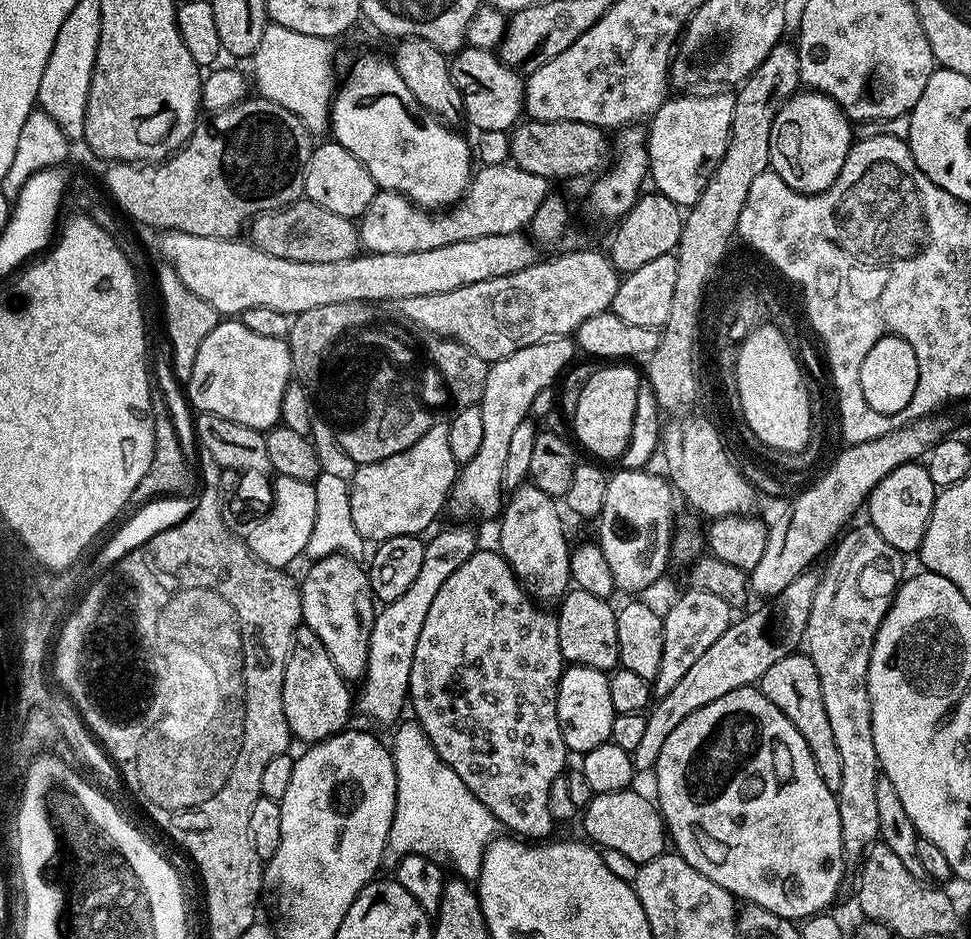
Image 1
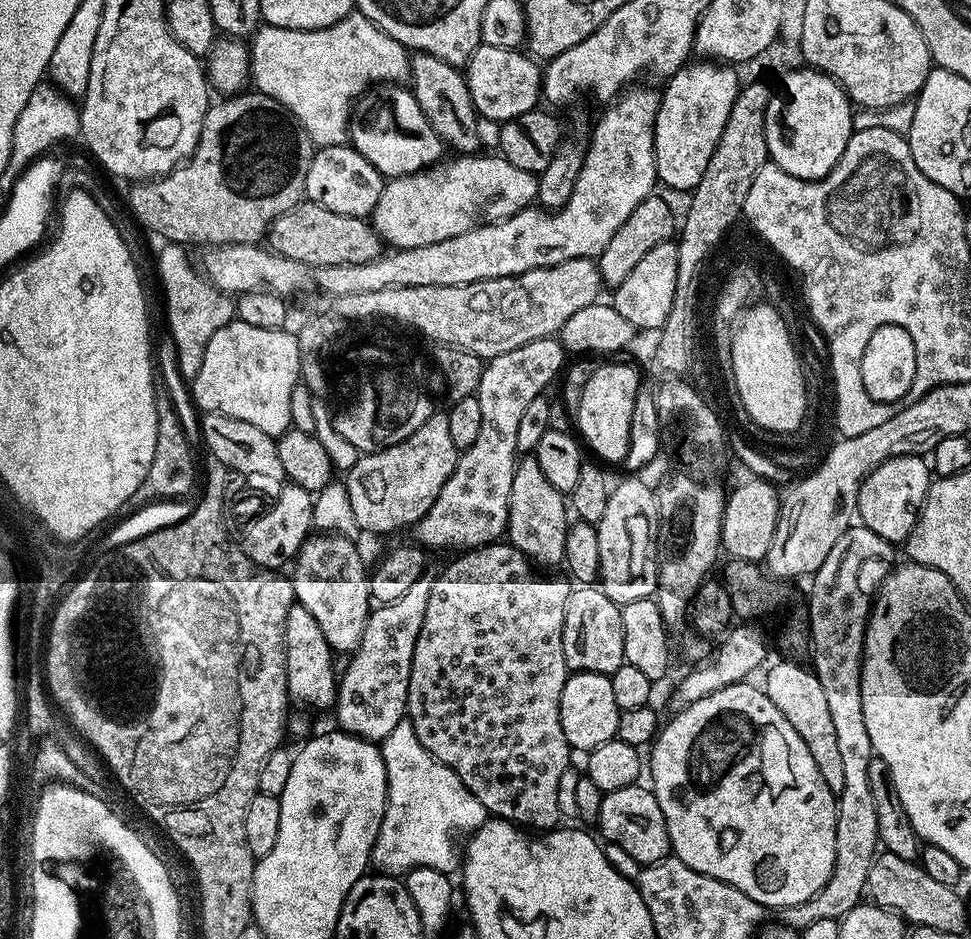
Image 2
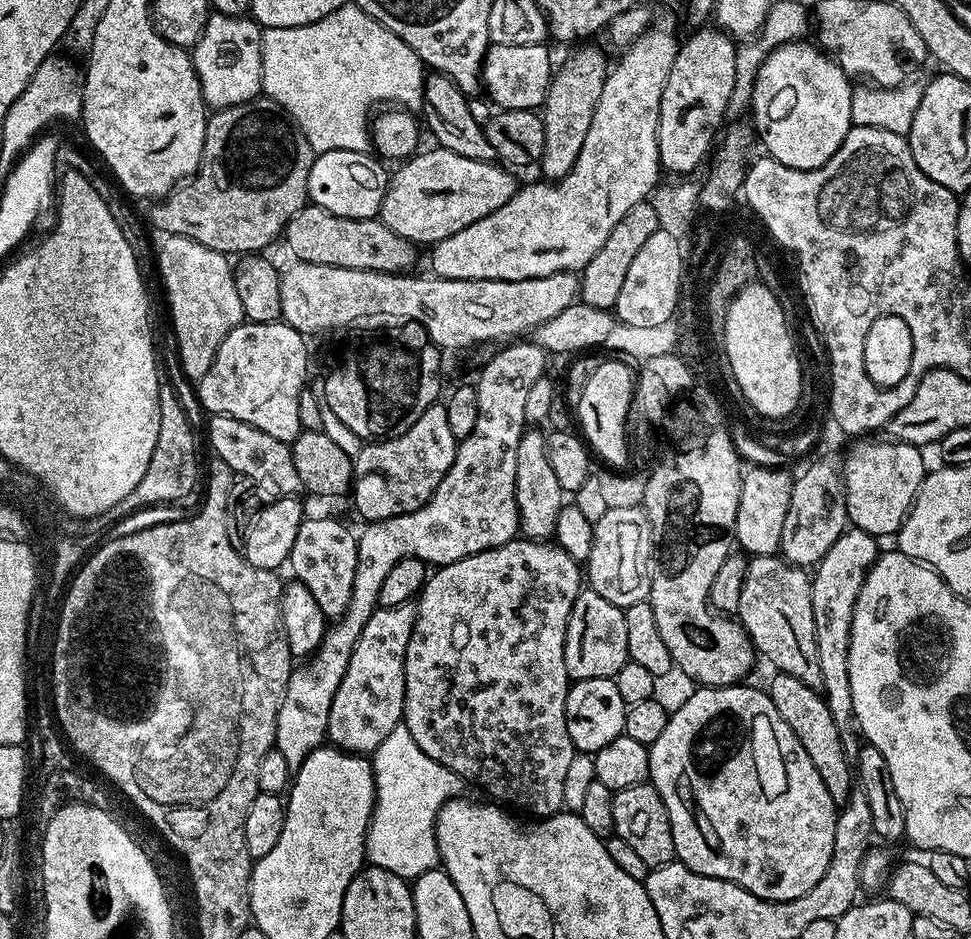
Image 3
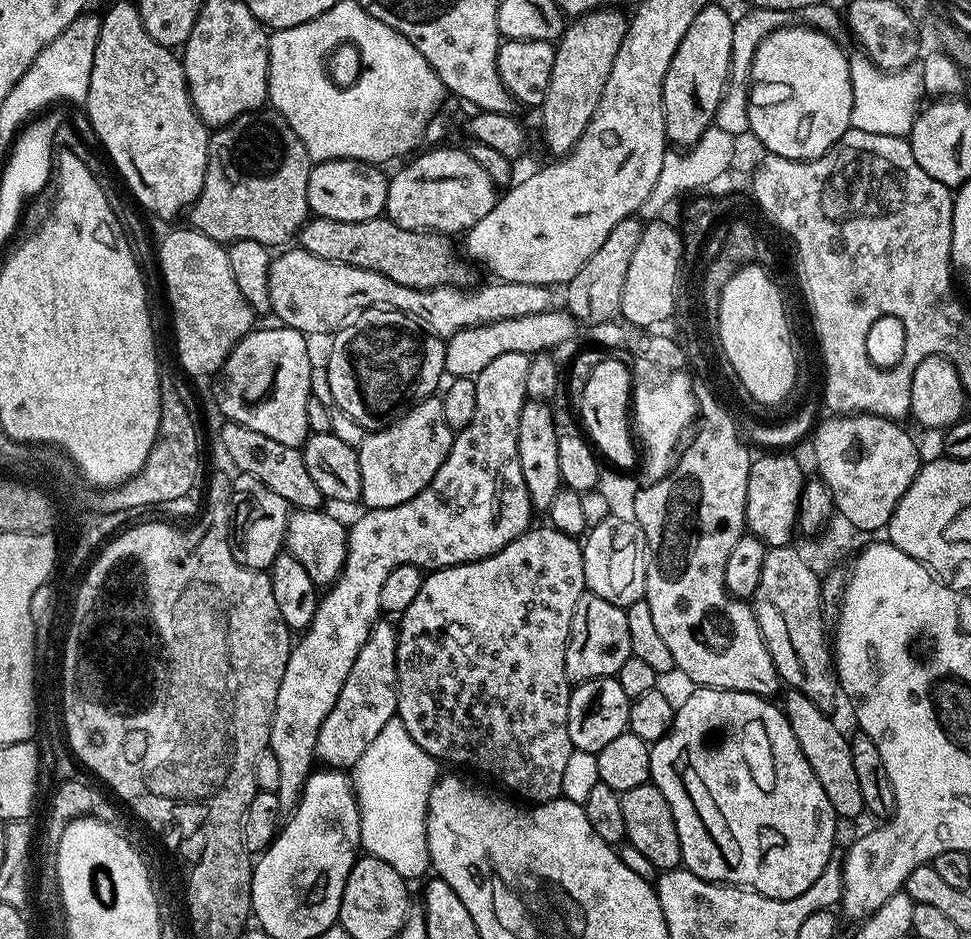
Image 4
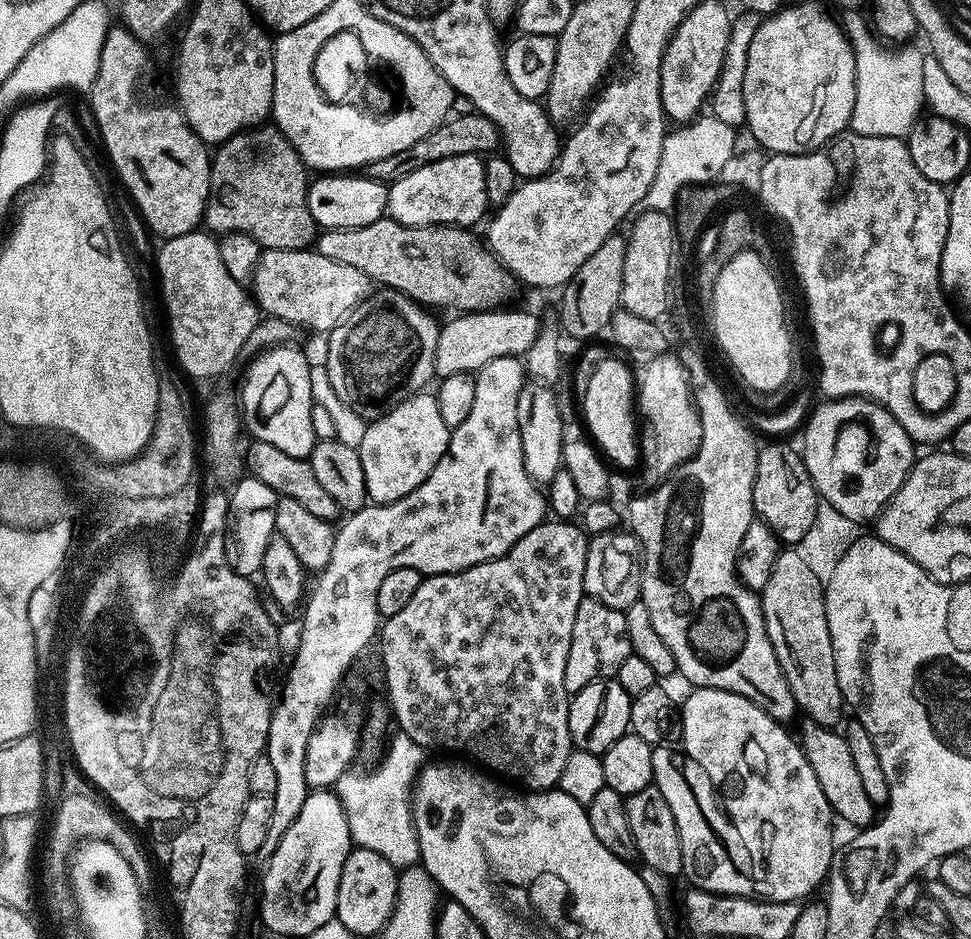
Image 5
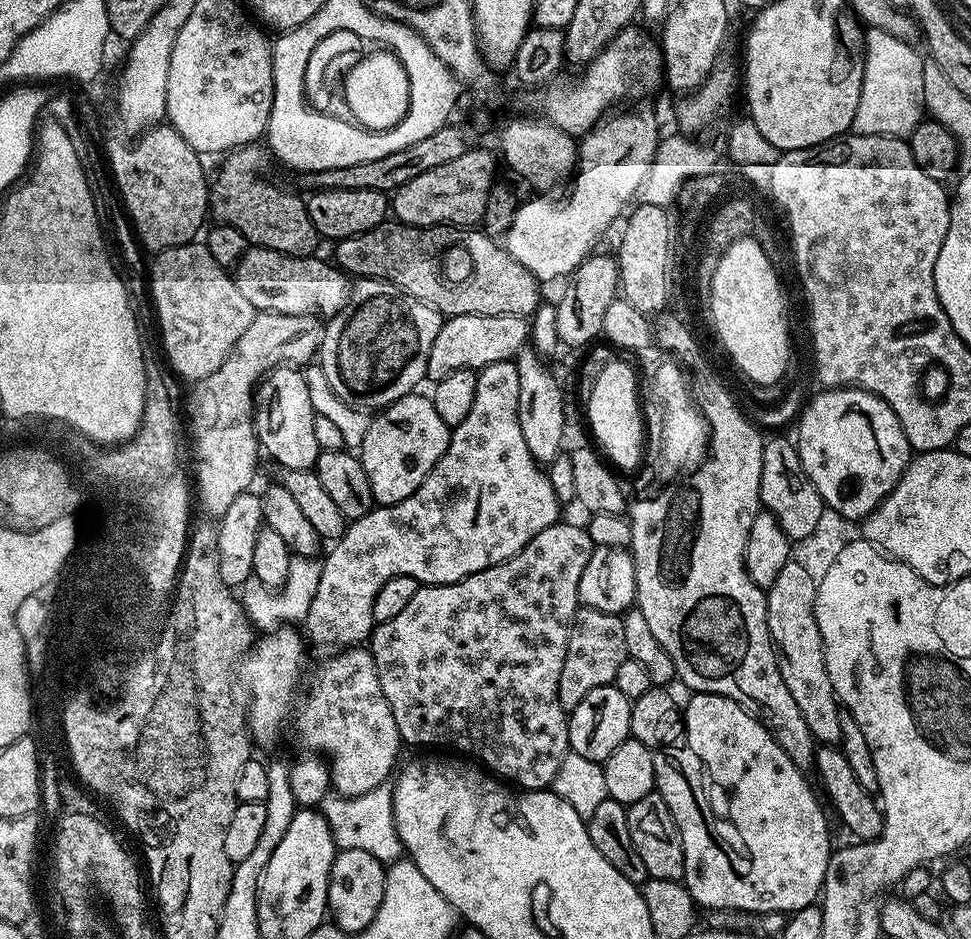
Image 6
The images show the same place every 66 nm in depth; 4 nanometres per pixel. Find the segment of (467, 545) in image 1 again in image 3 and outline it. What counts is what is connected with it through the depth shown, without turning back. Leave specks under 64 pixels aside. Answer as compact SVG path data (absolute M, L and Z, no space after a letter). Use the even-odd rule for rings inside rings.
M409 602L397 608L377 607L370 614L366 626L362 626L362 634L358 634L358 642L354 646L354 654L350 654L350 666L346 666L346 674L342 674L342 682L330 702L330 718L328 719L327 739L335 747L346 752L371 754L394 726L398 726L404 718L404 695L406 694L406 674L404 659L406 646L410 646L410 634L416 621L415 603Z

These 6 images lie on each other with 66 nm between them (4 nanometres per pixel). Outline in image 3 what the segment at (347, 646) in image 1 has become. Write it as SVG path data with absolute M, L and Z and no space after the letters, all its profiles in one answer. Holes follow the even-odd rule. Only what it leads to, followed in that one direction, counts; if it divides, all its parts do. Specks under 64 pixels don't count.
M316 516L313 520L312 517L305 518L300 523L290 557L291 575L310 590L325 618L339 618L348 608L354 586L354 570L358 566L357 539L357 533L352 533L340 520Z

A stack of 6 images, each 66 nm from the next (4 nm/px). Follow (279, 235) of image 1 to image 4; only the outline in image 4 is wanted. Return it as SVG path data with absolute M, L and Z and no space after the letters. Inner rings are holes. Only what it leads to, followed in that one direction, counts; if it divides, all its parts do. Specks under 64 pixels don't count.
M312 216L298 233L299 247L314 258L342 262L362 270L386 274L386 278L411 288L466 288L477 283L477 269L456 257L456 248L447 235L439 232L415 232L398 226L387 218L366 222L334 222L334 218ZM464 263L464 264L463 264ZM472 268L473 269L472 269Z

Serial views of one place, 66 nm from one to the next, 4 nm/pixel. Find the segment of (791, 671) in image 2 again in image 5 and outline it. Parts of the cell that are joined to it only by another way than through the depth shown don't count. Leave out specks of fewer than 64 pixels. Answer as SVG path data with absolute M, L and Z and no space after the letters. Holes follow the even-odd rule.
M811 722L805 723L804 740L802 739L802 747L804 750L804 757L806 762L810 762L810 770L814 770L814 778L818 778L818 786L822 786L822 794L826 798L829 809L833 813L836 812L848 824L853 824L853 829L863 830L873 823L874 805L870 802L870 798L862 790L858 772L852 762L852 755L848 746L848 740L845 737L839 736L839 731L831 728L824 728L820 724L813 724Z

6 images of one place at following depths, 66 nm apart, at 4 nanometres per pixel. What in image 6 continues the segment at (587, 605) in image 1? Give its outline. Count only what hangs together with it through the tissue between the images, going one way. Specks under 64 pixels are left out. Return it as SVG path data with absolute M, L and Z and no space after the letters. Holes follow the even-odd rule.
M593 608L577 611L572 627L568 630L566 642L566 662L562 662L562 678L558 678L558 698L560 707L571 710L598 686L606 686L615 681L618 666L628 659L624 622L619 615L599 612Z

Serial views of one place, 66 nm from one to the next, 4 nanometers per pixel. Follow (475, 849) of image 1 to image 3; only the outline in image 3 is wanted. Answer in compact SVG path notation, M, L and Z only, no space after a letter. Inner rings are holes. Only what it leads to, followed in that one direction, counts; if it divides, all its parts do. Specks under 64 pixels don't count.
M401 722L386 734L382 746L370 756L376 778L376 804L364 843L367 863L385 868L409 882L426 870L439 865L435 825L437 814L448 799L459 797L463 781L456 773L443 768L414 742L410 730Z

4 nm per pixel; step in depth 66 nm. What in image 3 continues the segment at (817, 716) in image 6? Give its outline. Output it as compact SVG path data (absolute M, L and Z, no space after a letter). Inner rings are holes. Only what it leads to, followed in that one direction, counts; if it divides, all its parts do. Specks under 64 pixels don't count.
M779 555L751 557L735 615L747 630L753 649L757 653L765 652L776 672L790 674L811 688L823 689L822 665L818 662L814 630L812 577L801 565L790 564Z

